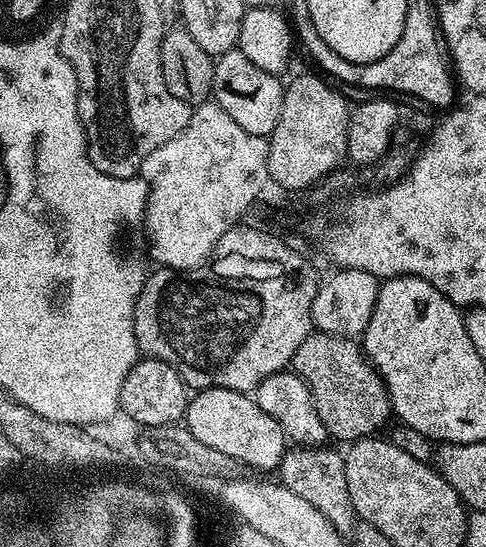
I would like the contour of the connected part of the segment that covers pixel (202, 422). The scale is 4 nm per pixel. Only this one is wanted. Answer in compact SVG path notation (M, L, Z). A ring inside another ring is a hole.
M220 387L194 392L187 404L185 426L201 445L225 453L244 468L260 467L263 471L274 472L283 459L285 436L281 425L257 406L250 394Z

